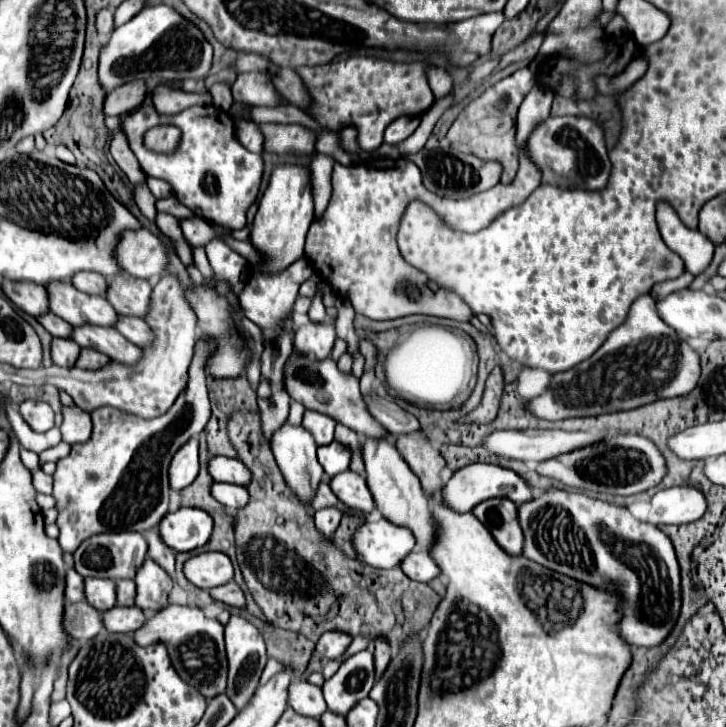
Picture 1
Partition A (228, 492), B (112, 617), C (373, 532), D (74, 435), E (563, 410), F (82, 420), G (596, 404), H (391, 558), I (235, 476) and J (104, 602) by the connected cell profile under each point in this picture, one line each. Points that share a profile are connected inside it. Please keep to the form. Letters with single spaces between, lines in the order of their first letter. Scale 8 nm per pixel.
A
B
C H
D F
E G
I
J

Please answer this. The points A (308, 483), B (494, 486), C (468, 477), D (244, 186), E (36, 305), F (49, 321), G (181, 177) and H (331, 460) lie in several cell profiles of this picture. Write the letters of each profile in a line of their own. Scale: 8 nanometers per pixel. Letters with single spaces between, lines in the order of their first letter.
A
B C
D G
E
F
H

